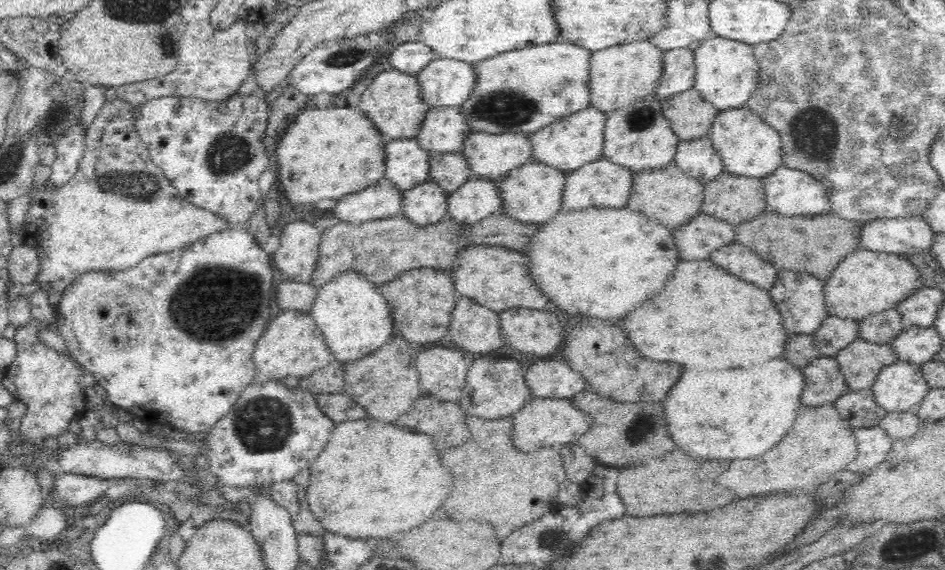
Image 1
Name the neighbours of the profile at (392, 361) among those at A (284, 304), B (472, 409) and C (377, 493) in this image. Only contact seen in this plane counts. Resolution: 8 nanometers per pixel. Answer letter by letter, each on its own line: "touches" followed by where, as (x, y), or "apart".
A: apart
B: apart
C: touches (379, 420)

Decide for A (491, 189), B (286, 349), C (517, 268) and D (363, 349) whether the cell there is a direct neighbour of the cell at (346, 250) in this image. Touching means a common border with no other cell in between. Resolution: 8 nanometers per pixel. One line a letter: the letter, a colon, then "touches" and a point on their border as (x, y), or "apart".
A: touches (455, 221)
B: apart
C: touches (455, 257)
D: touches (349, 270)

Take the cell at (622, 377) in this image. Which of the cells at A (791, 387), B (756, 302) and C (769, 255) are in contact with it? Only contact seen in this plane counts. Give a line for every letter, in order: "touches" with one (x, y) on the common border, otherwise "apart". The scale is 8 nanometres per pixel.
A: touches (672, 385)
B: touches (640, 352)
C: apart

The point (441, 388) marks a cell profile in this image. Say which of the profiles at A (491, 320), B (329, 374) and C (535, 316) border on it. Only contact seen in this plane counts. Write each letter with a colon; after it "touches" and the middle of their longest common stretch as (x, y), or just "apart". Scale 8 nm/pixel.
A: touches (461, 350)
B: apart
C: apart

